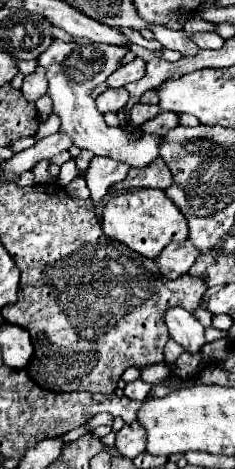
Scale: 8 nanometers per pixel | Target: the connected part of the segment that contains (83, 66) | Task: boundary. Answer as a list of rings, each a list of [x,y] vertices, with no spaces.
[[[55,39],[53,45],[39,55],[39,65],[45,69],[49,81],[47,95],[53,99],[53,111],[61,117],[61,131],[67,133],[77,147],[89,149],[99,157],[123,161],[129,167],[147,167],[159,157],[161,137],[147,133],[127,133],[121,127],[109,127],[89,95],[93,87],[107,81],[107,75],[117,69],[125,53],[125,47],[99,45],[89,39],[75,39],[73,43]]]

